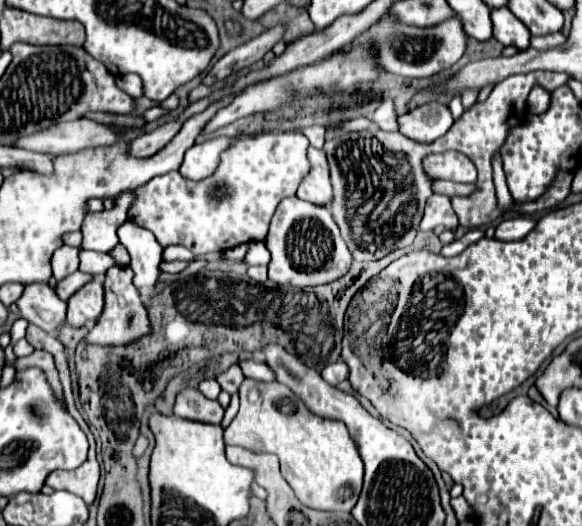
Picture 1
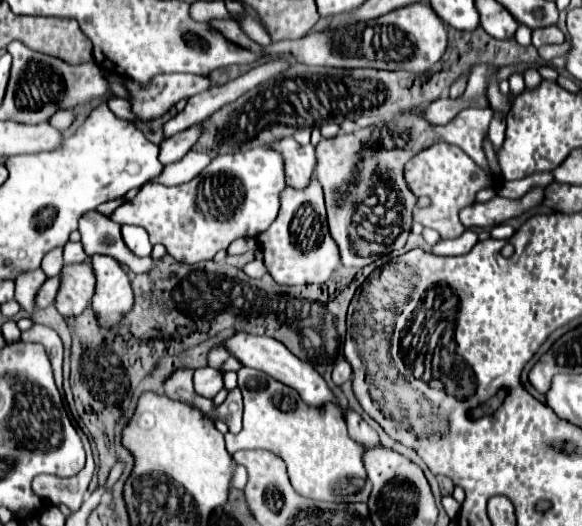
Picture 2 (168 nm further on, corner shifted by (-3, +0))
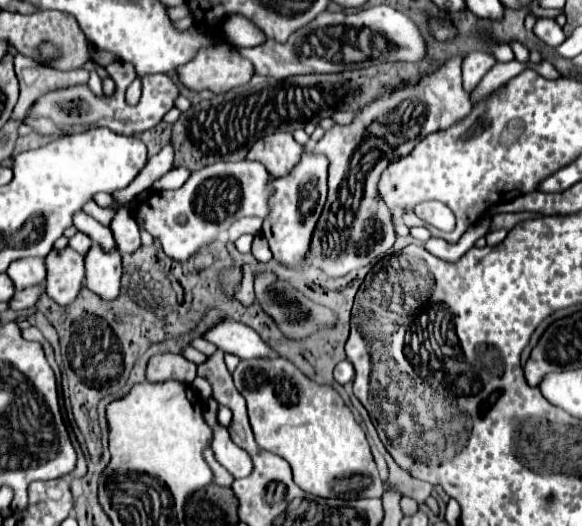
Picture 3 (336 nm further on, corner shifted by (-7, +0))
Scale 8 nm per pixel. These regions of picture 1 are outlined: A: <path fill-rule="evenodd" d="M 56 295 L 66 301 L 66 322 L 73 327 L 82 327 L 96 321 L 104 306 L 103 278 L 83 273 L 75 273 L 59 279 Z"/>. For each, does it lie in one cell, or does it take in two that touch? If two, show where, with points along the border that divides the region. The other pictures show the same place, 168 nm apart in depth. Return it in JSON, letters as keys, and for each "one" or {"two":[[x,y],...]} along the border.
{"A":{"two":[[93,278],[79,288],[65,300]]}}

